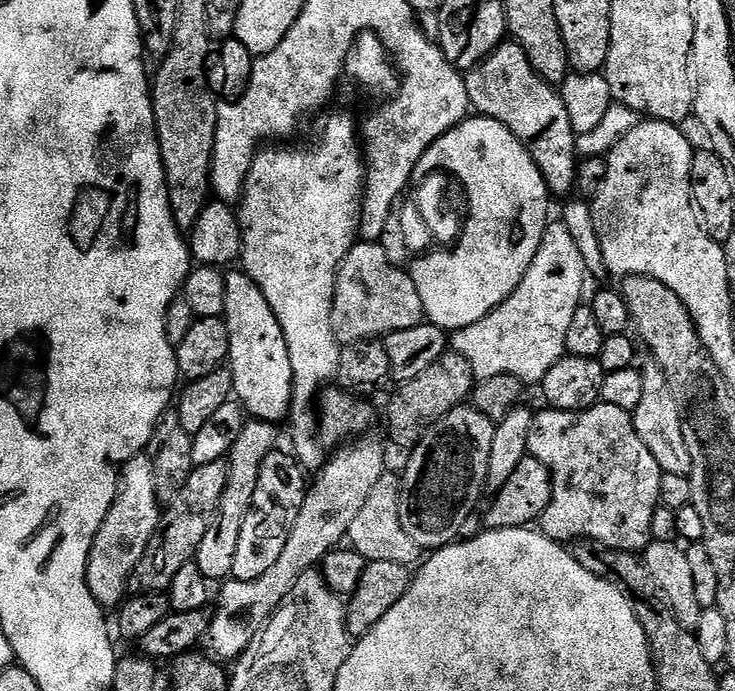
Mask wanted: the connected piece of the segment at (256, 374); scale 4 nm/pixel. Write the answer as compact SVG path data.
M231 272L224 278L226 310L222 318L228 324L234 345L234 376L238 381L238 399L251 419L279 425L280 420L289 419L292 406L294 370L290 370L290 350L286 350L282 326L278 318L274 318L274 310L270 310L266 294L262 294L247 272Z

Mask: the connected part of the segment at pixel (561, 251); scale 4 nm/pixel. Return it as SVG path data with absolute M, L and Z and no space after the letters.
M562 222L549 223L542 234L542 242L538 246L538 254L534 254L534 262L526 270L522 282L511 294L501 302L486 318L474 322L474 326L459 328L450 336L451 351L462 354L466 362L470 362L470 370L476 380L498 378L498 374L510 374L518 378L521 384L531 386L539 385L546 378L550 366L557 364L565 356L566 334L574 317L574 312L582 305L580 295L584 292L586 273L582 262L582 253L570 230Z

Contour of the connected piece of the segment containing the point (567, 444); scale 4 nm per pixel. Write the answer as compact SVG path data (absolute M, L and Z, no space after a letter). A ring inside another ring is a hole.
M603 402L581 412L547 411L533 415L528 439L531 456L552 471L552 501L540 516L539 531L557 542L597 540L613 550L643 553L653 541L652 523L656 509L661 507L660 483L664 472L646 442L638 438L633 413Z

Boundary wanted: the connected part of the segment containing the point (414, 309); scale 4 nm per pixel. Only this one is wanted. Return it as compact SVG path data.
M379 242L353 244L336 274L336 293L332 303L332 329L341 345L410 330L410 326L418 326L424 319L422 298L418 298L411 275L401 265L386 258L386 250Z

